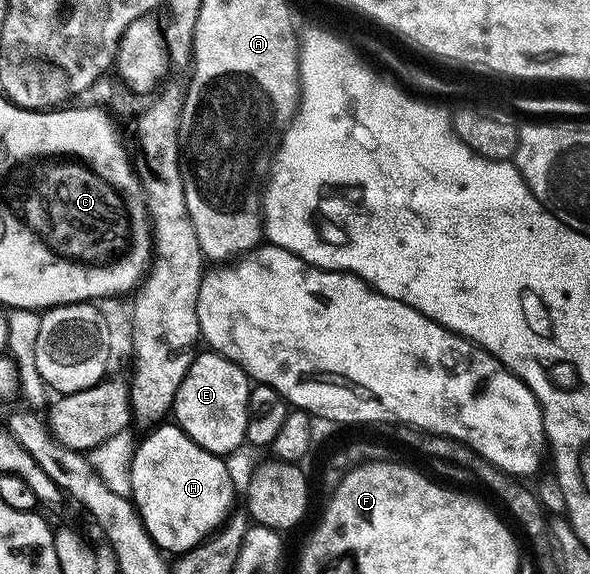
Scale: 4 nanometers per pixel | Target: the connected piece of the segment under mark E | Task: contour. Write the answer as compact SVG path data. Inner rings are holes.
M215 351L197 352L186 371L186 379L182 379L182 387L178 387L171 416L181 431L198 443L198 447L211 453L229 455L239 445L245 444L249 388L248 374L229 357Z

